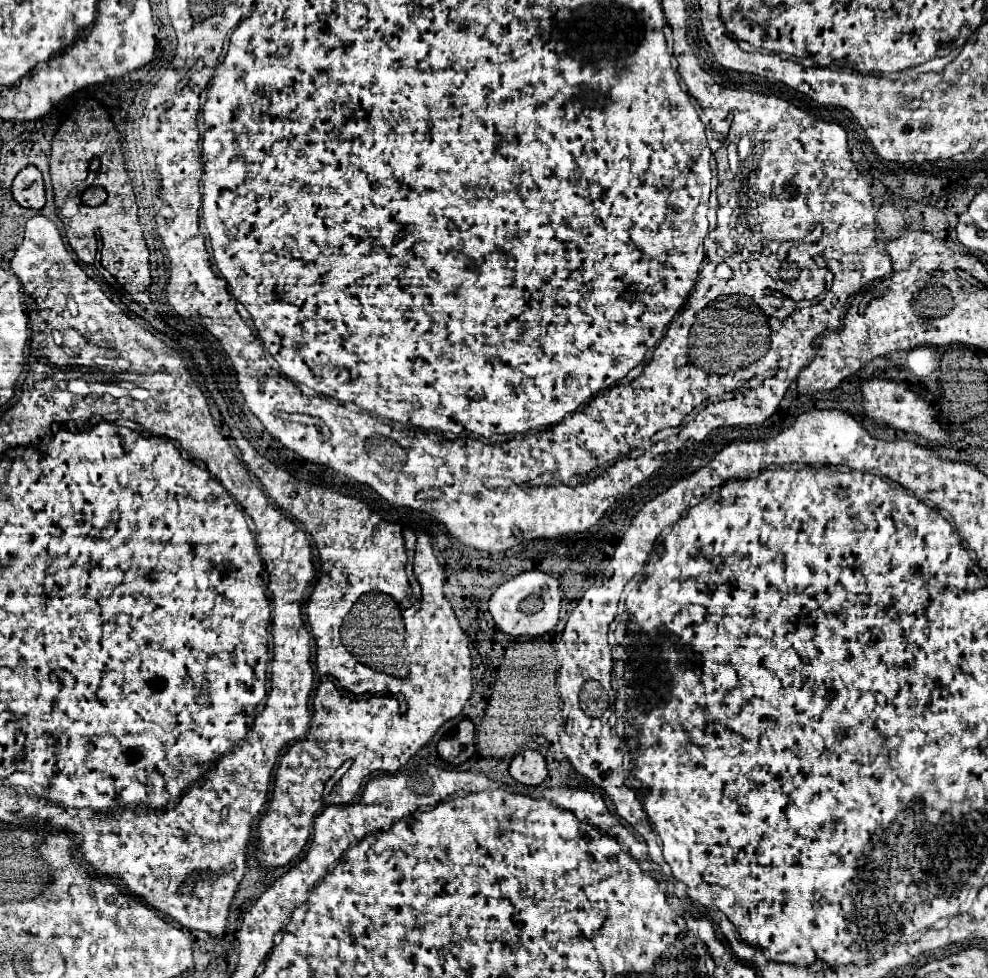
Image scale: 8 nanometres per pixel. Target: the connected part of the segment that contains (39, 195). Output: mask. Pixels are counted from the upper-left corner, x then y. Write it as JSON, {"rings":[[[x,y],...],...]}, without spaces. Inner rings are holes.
{"rings":[[[35,166],[23,168],[13,180],[11,194],[19,206],[41,210],[45,206],[45,188],[41,172]]]}

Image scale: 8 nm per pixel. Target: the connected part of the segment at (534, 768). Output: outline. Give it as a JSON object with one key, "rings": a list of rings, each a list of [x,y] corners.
{"rings":[[[521,750],[511,760],[509,774],[525,786],[539,786],[547,776],[545,758],[537,750]]]}

